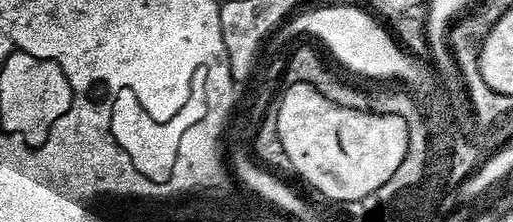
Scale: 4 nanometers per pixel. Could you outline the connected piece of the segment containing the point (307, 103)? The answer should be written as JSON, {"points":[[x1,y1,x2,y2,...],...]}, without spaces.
{"points":[[293,82,284,87,285,106,281,106,281,138,287,139,287,149,289,154,295,156,297,167,305,173,305,178,313,178,316,186,320,186,321,190,338,198,357,198,357,195,374,190,378,187,378,183,386,184,391,180,391,176,395,174,395,170,401,168,404,162,405,154,410,146,409,131,410,126,405,123,398,114,374,114,372,110,352,110,351,108,339,108,339,104,327,101,317,93,314,86,305,85,302,82]]}

